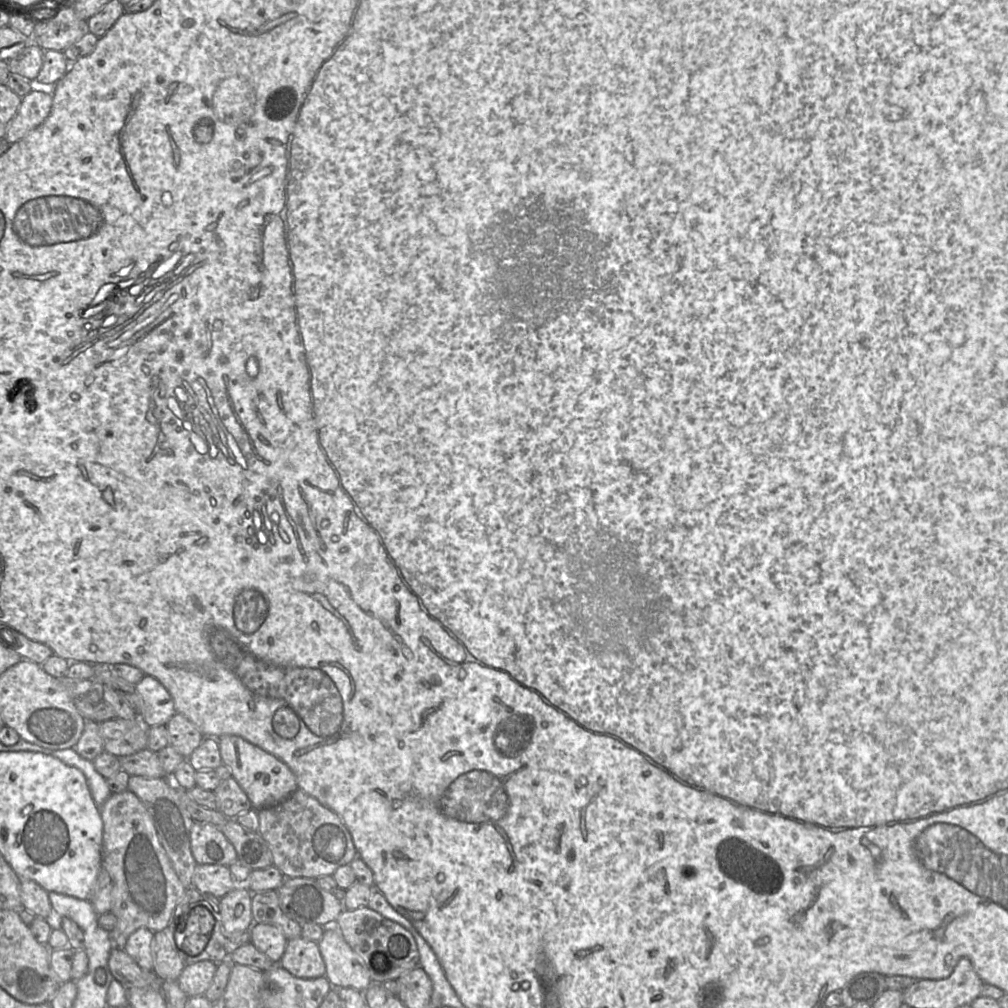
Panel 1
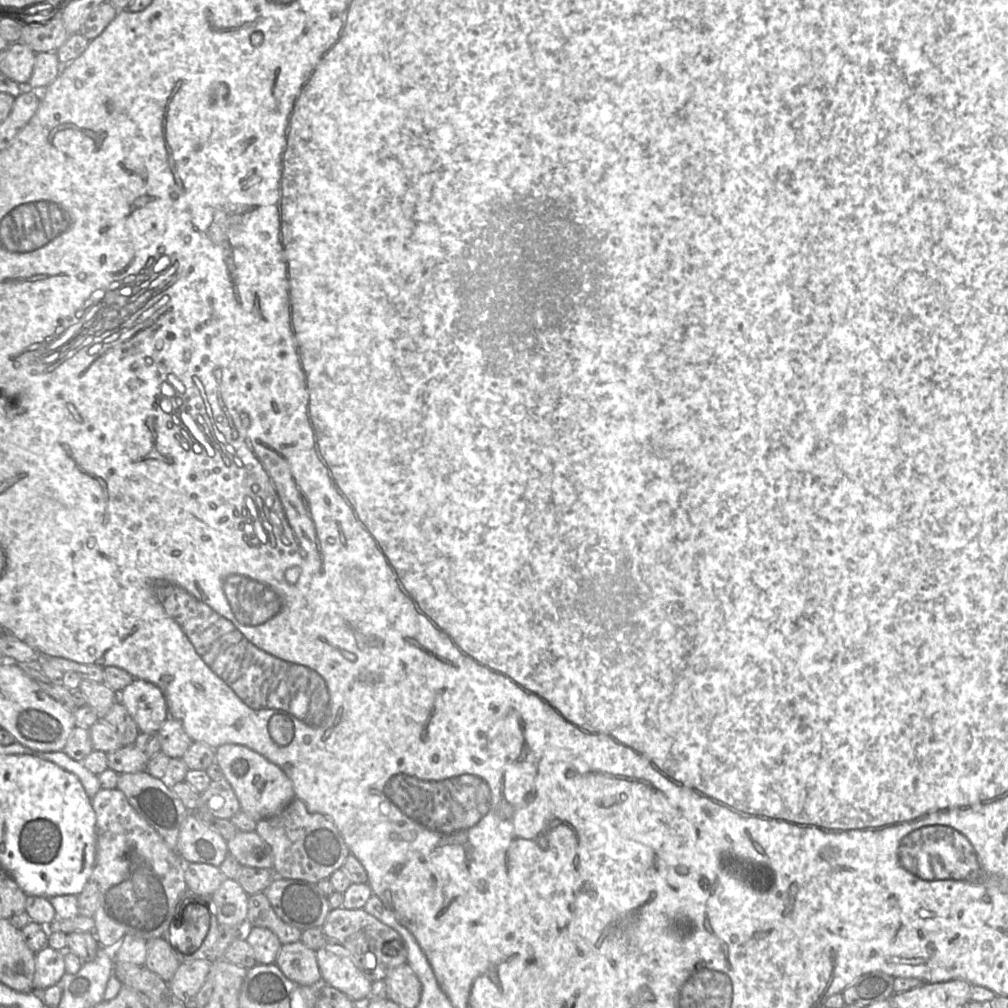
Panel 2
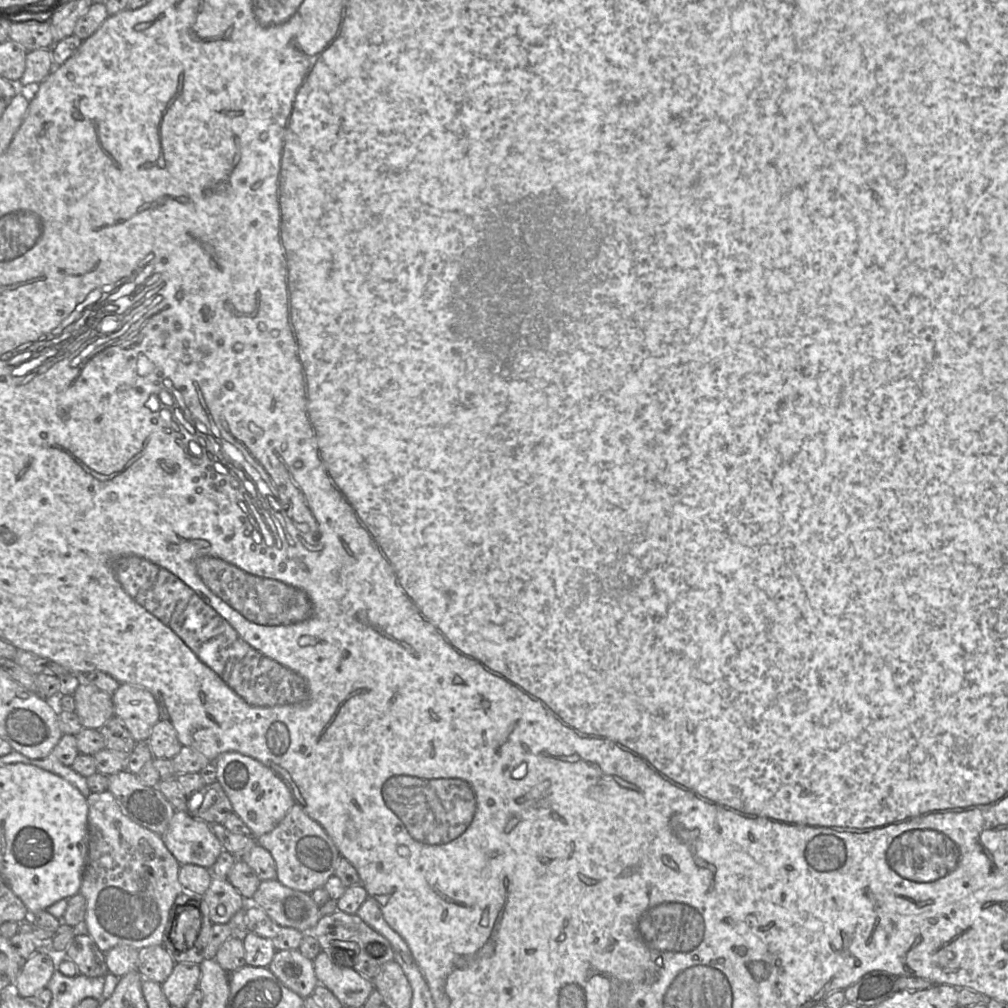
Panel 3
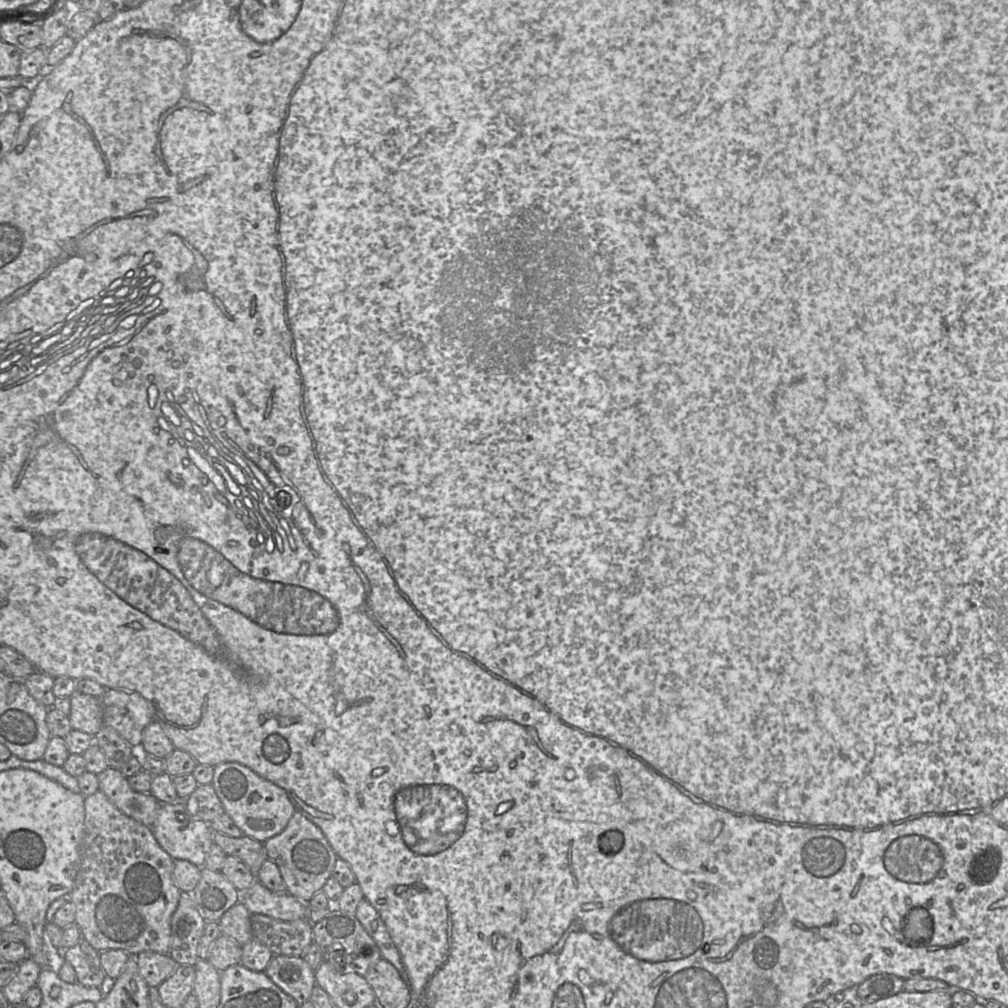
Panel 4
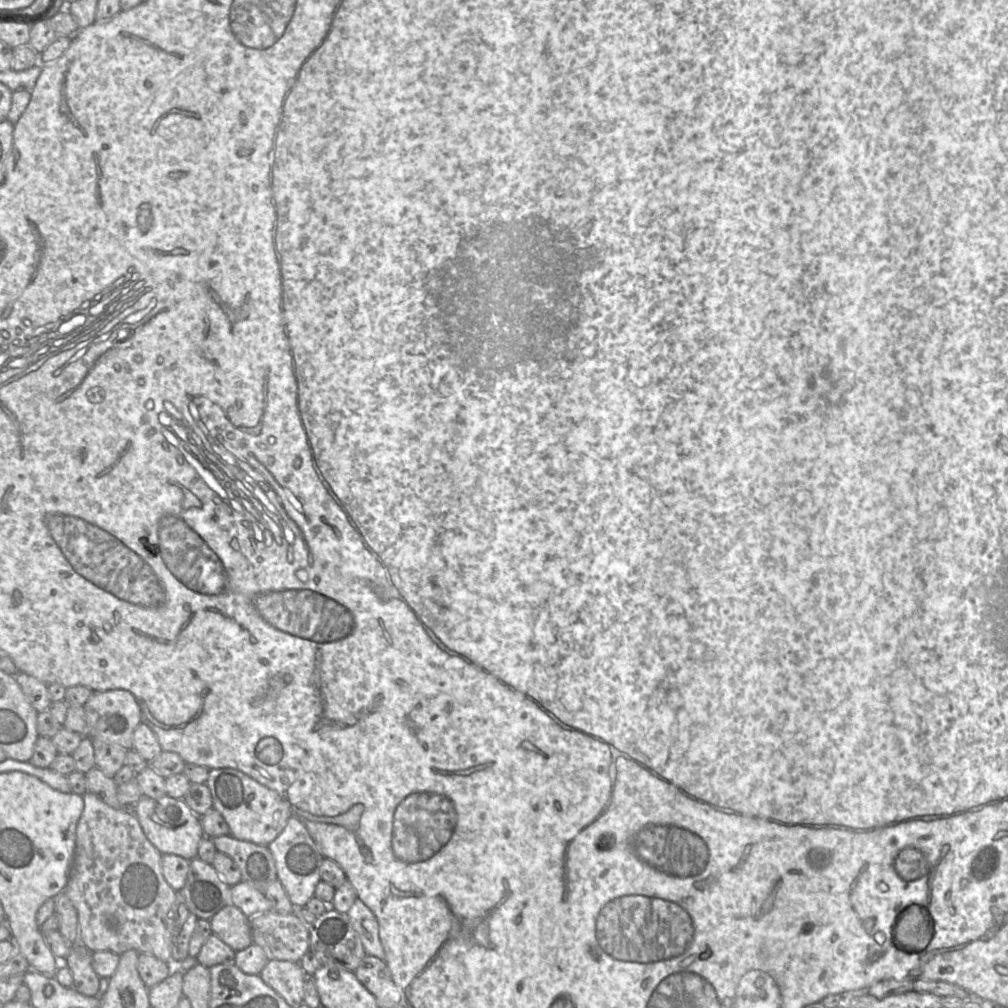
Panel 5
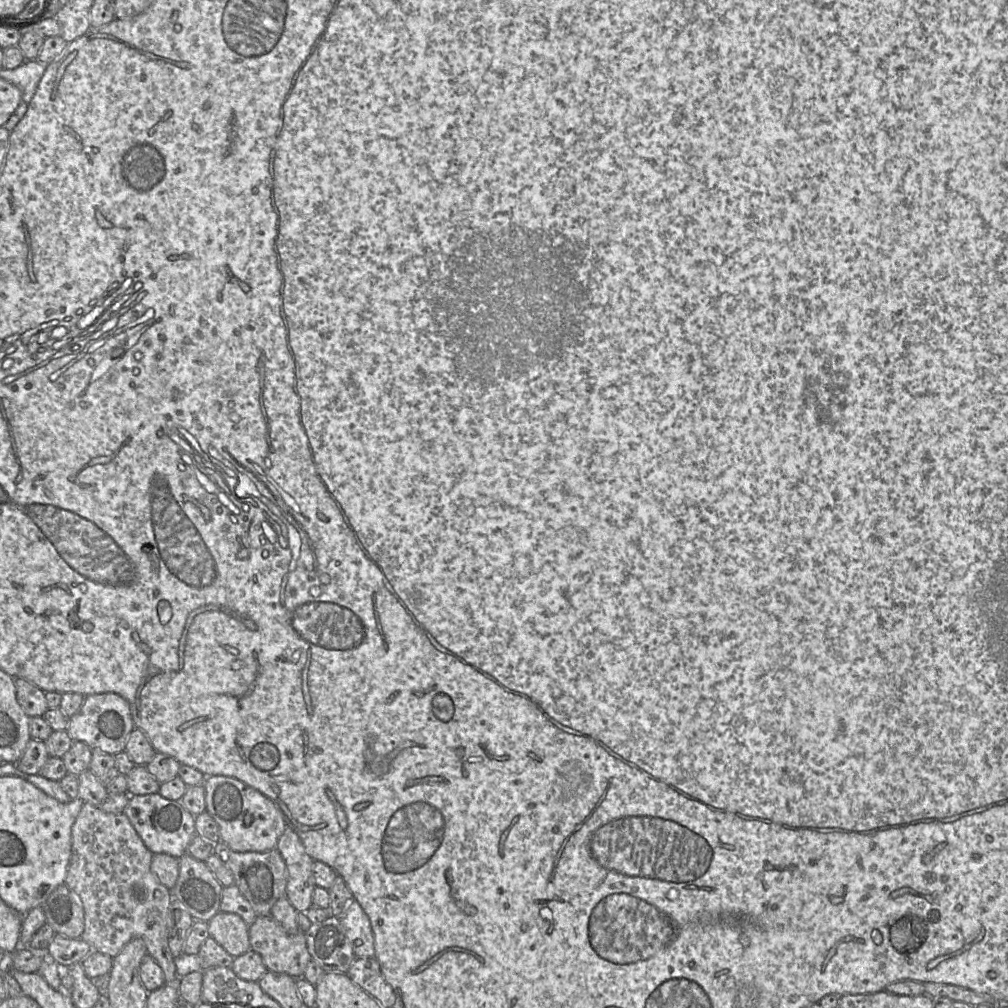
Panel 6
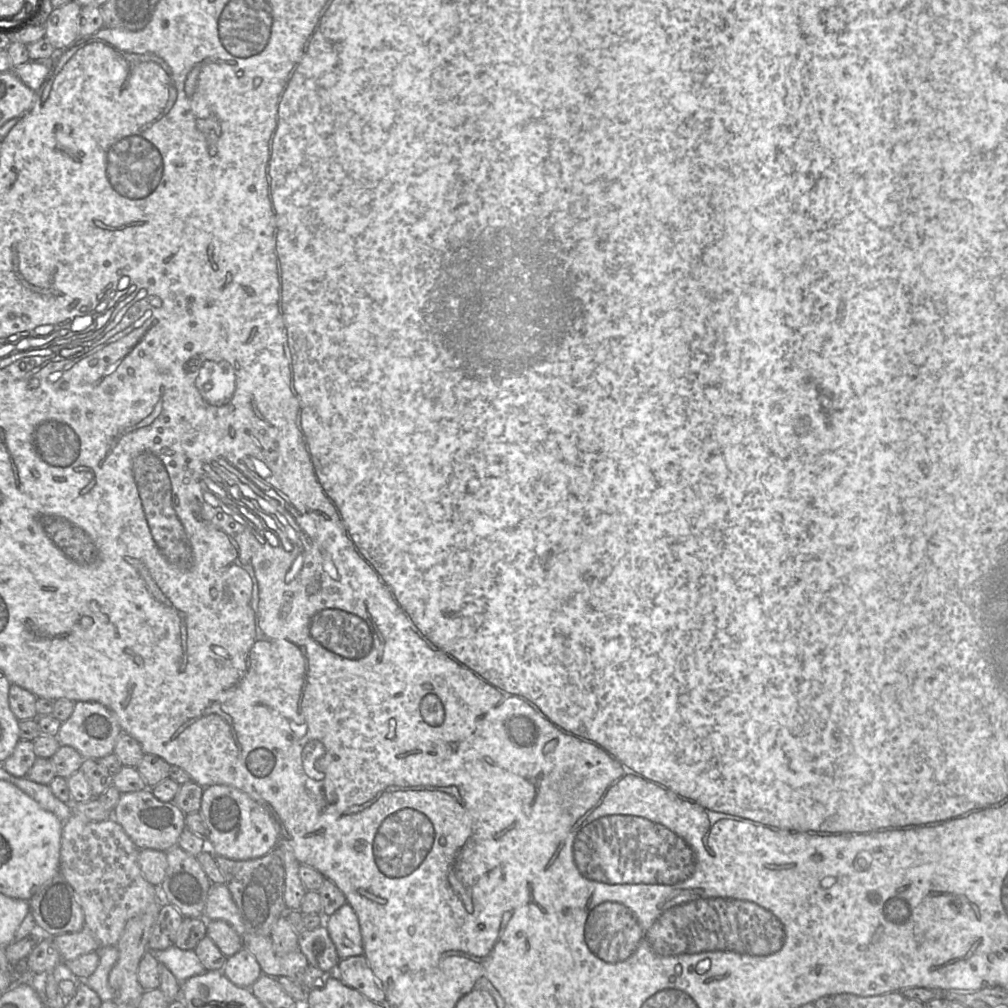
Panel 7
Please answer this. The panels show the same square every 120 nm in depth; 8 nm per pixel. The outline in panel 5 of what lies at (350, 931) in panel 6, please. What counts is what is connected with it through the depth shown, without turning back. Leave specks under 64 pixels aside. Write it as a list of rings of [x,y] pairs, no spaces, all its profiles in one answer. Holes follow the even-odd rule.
[[[357,898],[347,915],[362,941],[366,955],[384,961],[385,953],[379,937],[379,924],[373,912]]]

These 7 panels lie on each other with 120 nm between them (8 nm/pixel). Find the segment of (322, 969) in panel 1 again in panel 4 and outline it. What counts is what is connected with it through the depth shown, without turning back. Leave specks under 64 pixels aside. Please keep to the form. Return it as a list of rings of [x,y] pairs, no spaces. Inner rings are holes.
[[[274,955],[264,972],[274,984],[291,996],[298,1006],[310,1000],[312,989],[316,985],[315,970],[301,956]]]

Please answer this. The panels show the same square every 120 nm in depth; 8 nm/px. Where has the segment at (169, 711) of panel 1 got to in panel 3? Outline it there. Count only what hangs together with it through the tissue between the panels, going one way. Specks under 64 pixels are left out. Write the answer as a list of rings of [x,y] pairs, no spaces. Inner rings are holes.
[[[122,683],[112,694],[114,716],[119,718],[133,739],[137,742],[147,742],[153,726],[160,720],[160,710],[155,697],[146,689],[131,684]]]

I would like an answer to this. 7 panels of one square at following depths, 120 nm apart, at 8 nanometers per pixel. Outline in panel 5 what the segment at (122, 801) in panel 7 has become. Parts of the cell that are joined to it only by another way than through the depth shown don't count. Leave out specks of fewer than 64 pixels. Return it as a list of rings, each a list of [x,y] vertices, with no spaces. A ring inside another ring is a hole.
[[[168,795],[161,798],[143,796],[128,809],[134,813],[146,837],[162,855],[173,854],[187,860],[198,857],[199,844],[205,837],[201,826],[201,816],[194,814],[183,798],[175,799]]]

